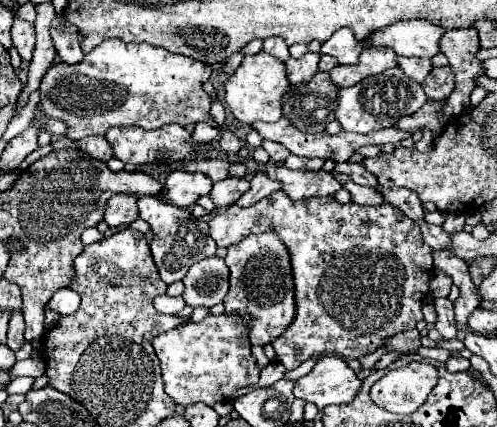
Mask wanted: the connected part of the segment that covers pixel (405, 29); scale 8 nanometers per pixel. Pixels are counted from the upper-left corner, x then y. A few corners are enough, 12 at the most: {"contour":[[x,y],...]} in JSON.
{"contour":[[425,19],[397,21],[367,39],[399,57],[431,59],[445,31]]}

